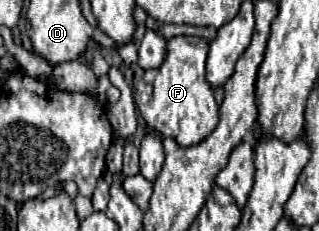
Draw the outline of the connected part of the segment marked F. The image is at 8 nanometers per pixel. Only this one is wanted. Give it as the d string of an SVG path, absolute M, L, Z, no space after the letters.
M173 37L167 43L167 55L161 67L145 71L135 85L135 105L147 127L161 137L171 137L179 145L189 147L203 141L219 123L219 107L215 115L213 89L205 81L205 59L209 43L199 37Z

